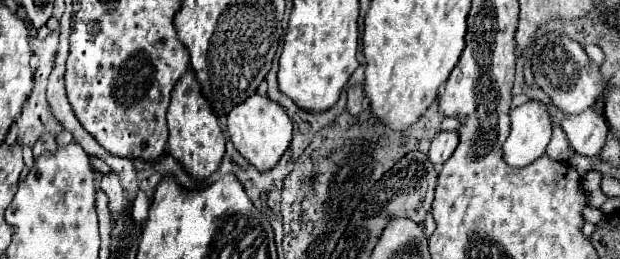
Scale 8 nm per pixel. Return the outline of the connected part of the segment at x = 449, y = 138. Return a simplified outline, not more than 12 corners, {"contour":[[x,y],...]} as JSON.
{"contour":[[440,131],[428,159],[434,169],[452,157],[458,145],[456,131]]}

